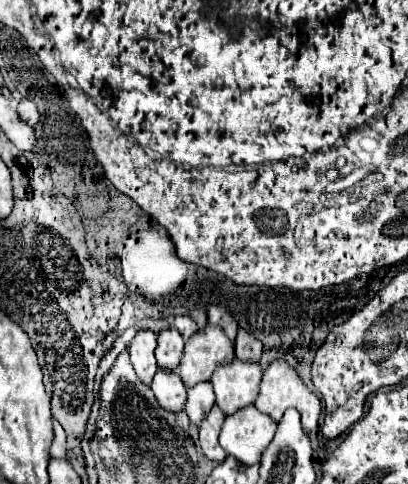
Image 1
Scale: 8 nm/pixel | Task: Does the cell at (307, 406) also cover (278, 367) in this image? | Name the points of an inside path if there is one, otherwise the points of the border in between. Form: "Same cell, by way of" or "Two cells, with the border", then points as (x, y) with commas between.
Same cell, by way of (293, 387)

